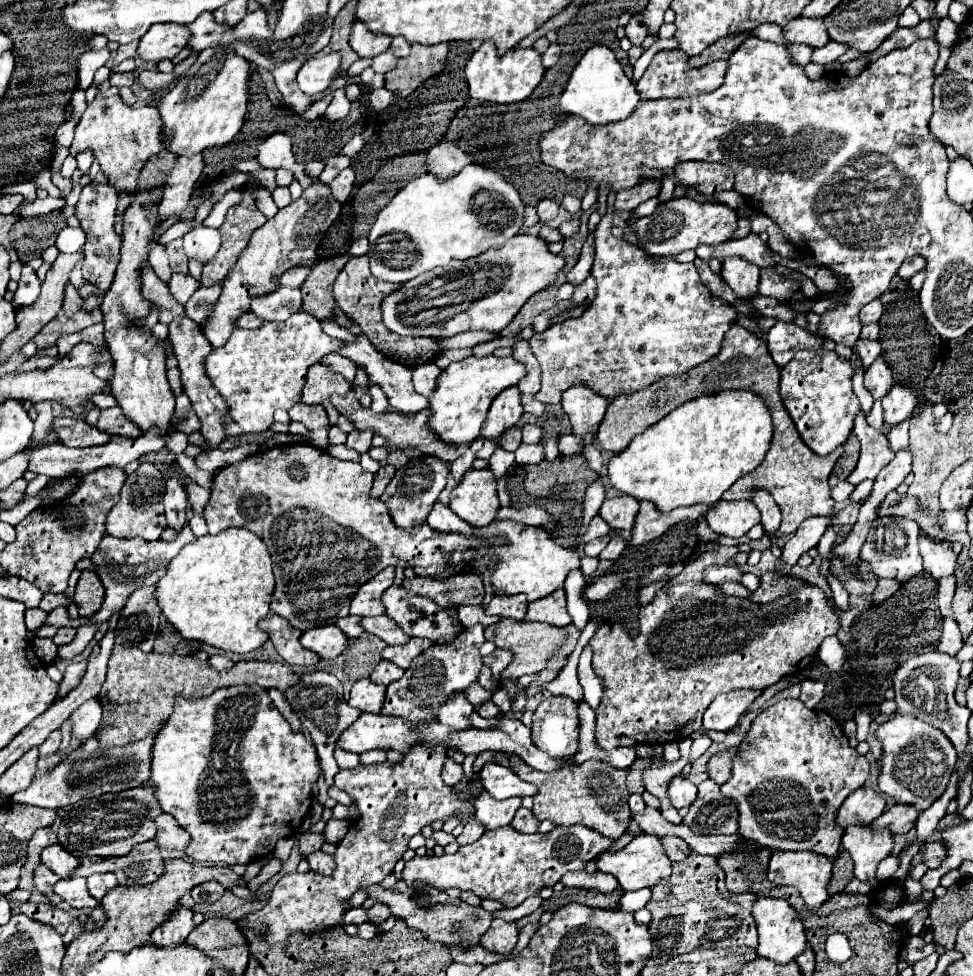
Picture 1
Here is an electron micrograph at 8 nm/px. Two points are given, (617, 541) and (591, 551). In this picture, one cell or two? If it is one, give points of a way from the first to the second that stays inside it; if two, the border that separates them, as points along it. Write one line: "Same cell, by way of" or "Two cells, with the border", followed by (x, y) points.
Two cells, with the border (599, 558), (600, 553), (604, 550), (604, 547), (606, 547), (606, 545), (608, 545), (608, 543), (610, 542), (611, 535)

